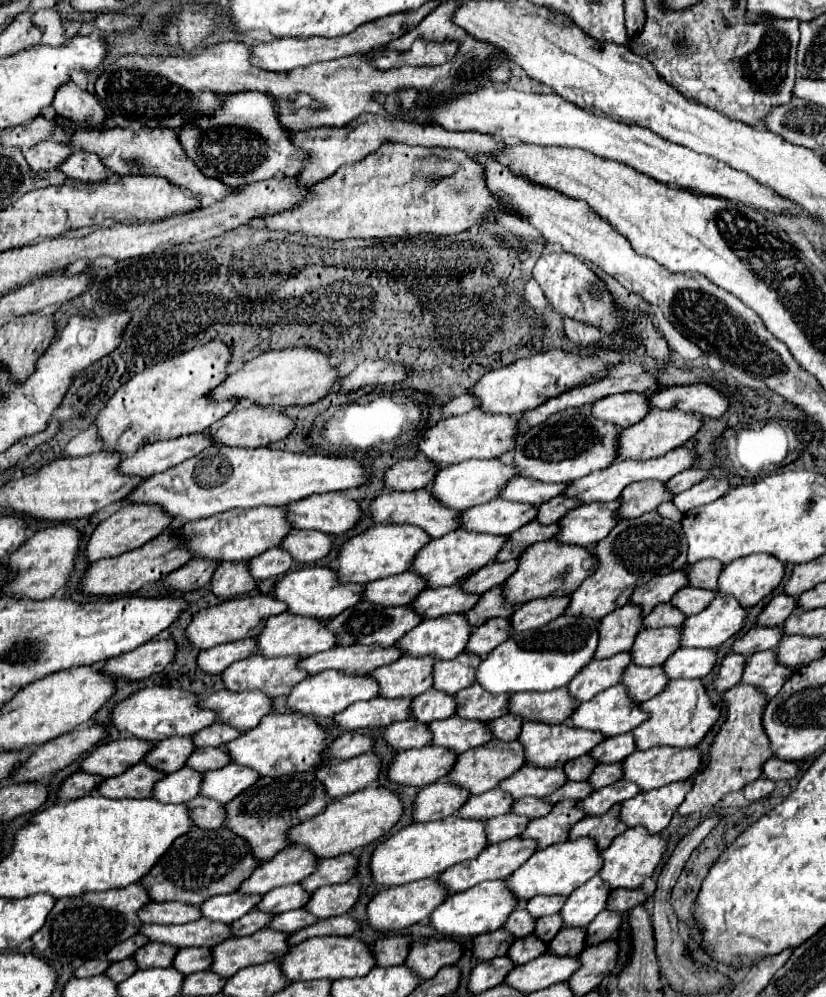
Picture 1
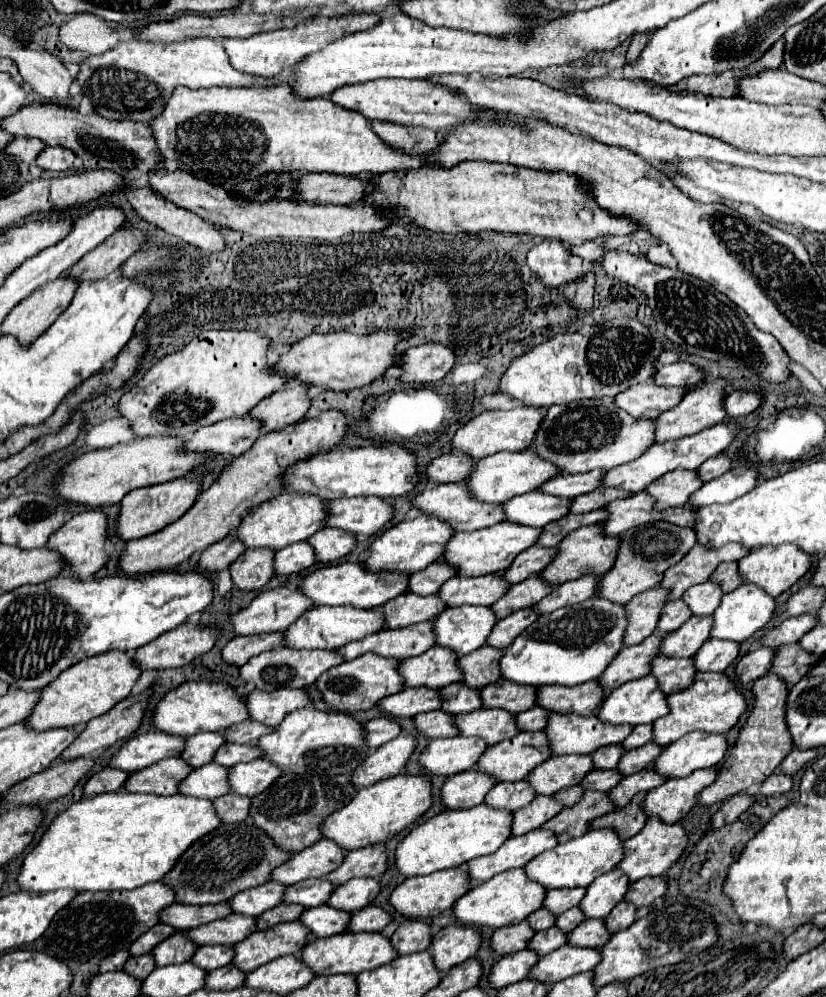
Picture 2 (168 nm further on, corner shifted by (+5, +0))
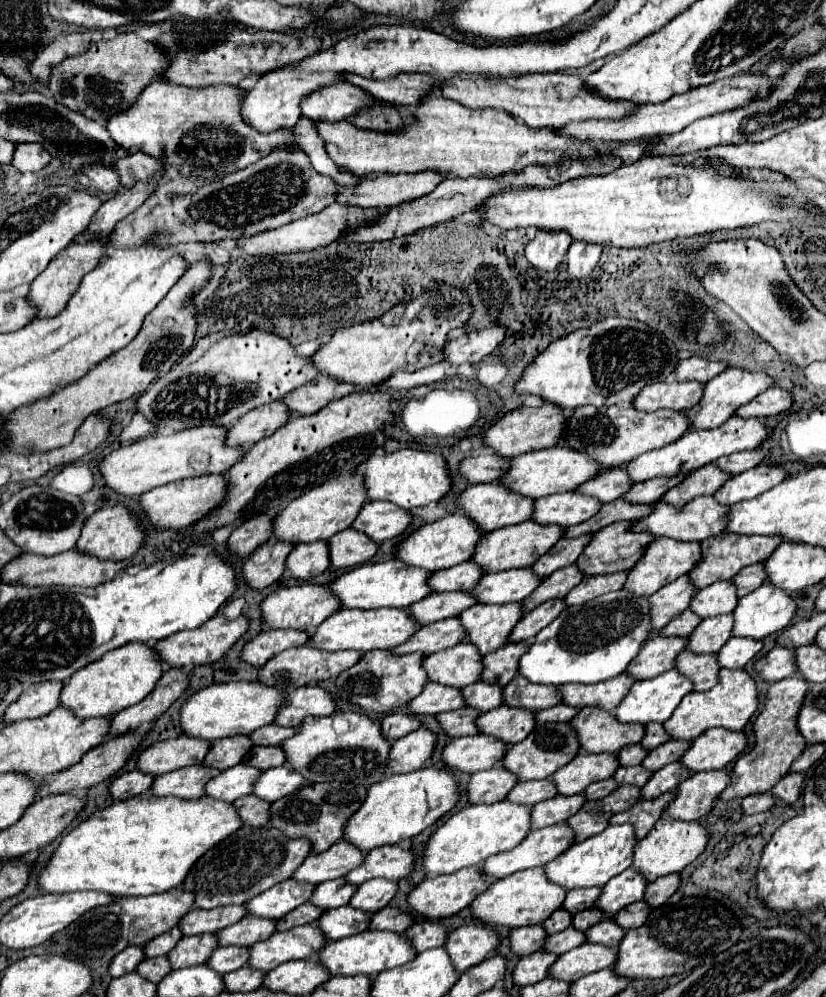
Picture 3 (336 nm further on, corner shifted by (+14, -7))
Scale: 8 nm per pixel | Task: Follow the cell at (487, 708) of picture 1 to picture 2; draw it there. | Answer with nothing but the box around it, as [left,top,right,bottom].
[481,680,537,714]

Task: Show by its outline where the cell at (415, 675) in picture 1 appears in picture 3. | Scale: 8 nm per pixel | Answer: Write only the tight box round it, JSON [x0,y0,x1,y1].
[422,643,482,689]

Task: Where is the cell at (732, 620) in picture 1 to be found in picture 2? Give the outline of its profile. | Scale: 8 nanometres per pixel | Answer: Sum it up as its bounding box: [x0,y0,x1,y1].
[711,584,777,642]

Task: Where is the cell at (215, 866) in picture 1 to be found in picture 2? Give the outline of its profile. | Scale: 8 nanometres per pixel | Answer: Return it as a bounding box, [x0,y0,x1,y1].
[163,820,293,904]

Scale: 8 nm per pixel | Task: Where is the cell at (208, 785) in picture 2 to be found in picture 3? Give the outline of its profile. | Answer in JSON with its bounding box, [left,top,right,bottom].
[204,767,260,803]

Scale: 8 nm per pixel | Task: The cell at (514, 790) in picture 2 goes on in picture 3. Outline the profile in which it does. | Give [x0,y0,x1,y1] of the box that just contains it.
[506,779,554,805]

